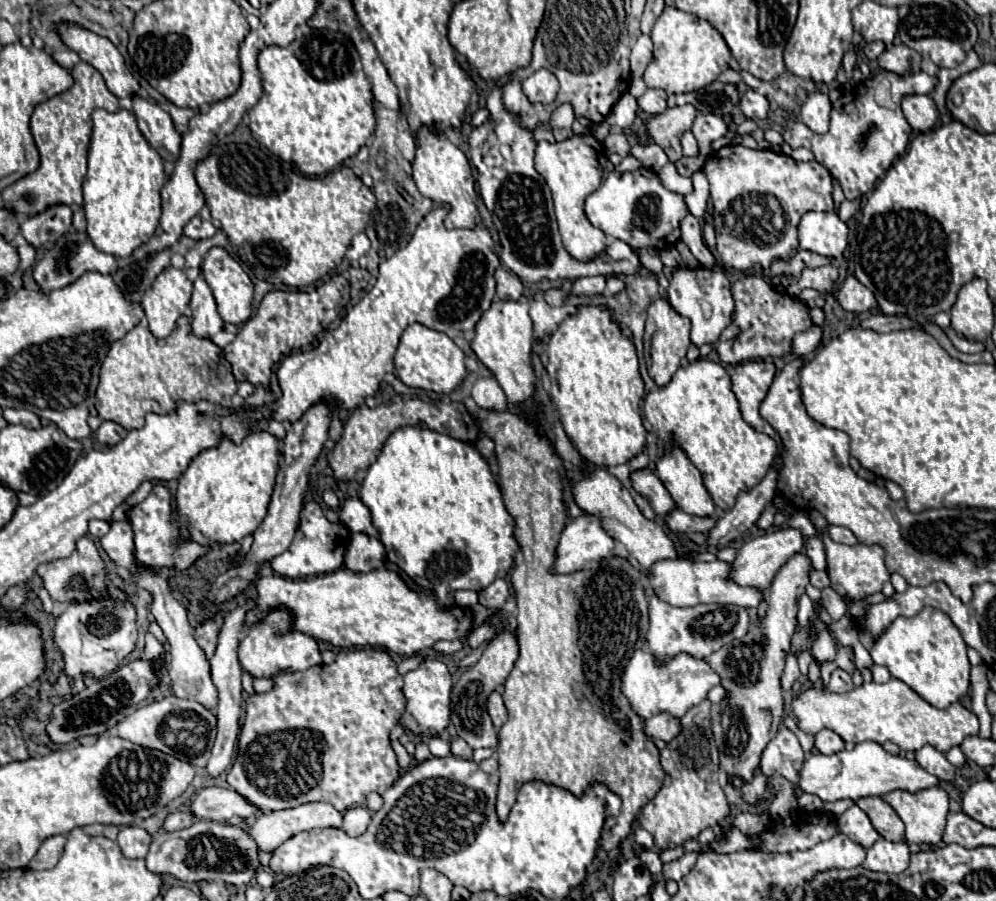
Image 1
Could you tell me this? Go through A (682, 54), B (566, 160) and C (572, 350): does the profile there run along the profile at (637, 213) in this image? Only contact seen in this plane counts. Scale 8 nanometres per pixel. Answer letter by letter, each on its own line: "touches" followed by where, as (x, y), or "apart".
A: apart
B: touches (586, 214)
C: apart

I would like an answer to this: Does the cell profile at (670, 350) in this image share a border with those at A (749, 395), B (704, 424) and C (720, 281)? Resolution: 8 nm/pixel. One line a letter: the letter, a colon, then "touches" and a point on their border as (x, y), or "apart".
A: apart
B: touches (671, 377)
C: touches (682, 315)

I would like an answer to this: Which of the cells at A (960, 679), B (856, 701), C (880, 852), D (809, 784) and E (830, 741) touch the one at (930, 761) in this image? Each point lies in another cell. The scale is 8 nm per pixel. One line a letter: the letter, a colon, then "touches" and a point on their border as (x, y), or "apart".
A: apart
B: touches (932, 747)
C: apart
D: touches (926, 771)
E: apart

